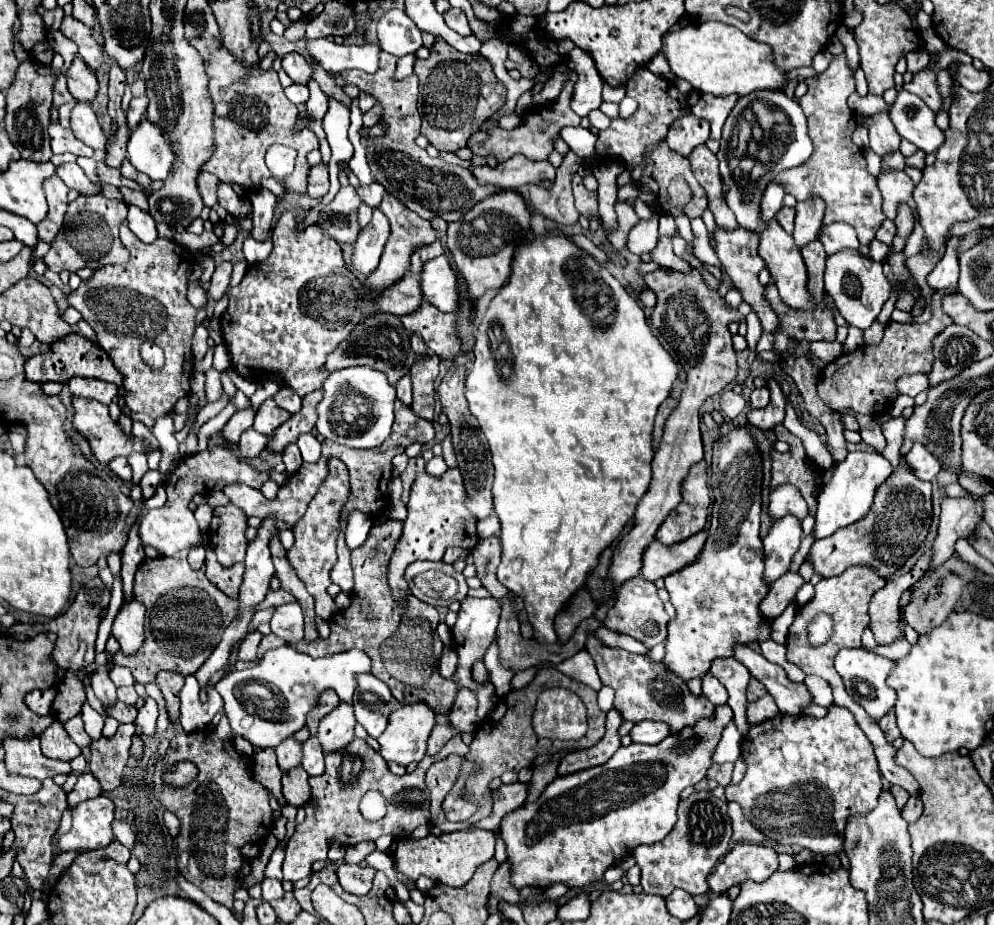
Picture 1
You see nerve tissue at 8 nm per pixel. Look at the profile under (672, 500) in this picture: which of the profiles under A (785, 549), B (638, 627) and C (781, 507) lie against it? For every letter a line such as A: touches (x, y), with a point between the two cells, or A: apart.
A: apart
B: touches (628, 579)
C: apart

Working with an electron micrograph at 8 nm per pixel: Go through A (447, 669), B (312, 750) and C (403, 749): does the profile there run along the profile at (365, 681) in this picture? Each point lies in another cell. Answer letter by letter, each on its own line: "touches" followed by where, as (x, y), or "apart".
A: apart
B: apart
C: touches (387, 722)

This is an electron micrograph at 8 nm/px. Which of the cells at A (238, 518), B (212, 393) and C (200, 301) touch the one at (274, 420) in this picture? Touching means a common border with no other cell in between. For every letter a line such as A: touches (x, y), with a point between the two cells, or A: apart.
A: apart
B: apart
C: apart

